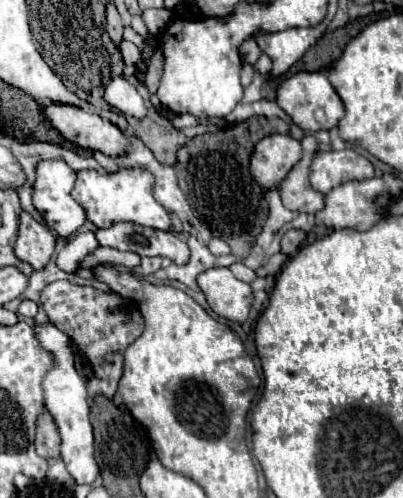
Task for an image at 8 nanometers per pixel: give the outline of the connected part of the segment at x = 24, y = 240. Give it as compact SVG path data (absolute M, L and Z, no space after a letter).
M21 213L19 217L19 235L15 243L15 255L33 267L33 271L41 271L47 267L55 249L55 237L51 231L39 223L29 213Z

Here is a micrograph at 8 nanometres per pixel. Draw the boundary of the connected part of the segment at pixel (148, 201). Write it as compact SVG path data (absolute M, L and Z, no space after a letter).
M121 167L119 171L105 173L105 175L93 169L83 169L77 173L73 197L85 207L89 221L99 229L107 229L115 223L131 221L131 223L151 227L157 231L169 231L171 229L169 213L155 199L153 185L155 185L153 173L143 167Z

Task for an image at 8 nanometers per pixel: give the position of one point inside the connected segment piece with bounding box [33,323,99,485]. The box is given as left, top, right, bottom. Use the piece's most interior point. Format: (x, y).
(64, 388)

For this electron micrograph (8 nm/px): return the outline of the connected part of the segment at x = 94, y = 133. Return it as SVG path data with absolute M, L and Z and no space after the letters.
M53 103L43 107L43 115L67 141L83 149L101 151L111 157L127 151L127 139L119 127L101 119L97 113L89 113L73 105Z

